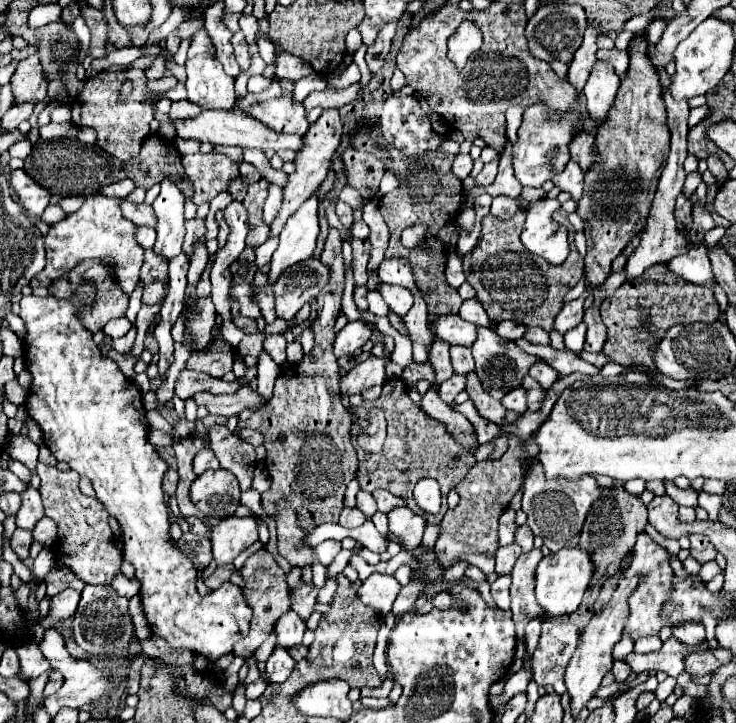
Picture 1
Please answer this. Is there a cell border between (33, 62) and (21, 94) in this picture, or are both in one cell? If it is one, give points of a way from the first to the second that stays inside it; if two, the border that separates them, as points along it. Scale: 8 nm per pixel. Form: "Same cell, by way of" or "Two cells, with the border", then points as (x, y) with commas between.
Same cell, by way of (32, 78)

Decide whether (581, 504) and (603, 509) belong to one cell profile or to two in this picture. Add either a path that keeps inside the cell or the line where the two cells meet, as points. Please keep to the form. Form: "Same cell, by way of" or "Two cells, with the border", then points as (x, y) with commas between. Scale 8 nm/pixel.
Two cells, with the border (577, 546), (588, 513), (592, 510), (594, 503), (601, 497), (601, 494), (603, 494), (602, 488)

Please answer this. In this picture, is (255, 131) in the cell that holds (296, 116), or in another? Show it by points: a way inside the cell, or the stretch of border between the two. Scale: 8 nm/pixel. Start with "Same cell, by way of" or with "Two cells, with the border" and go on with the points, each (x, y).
Two cells, with the border (229, 110), (229, 112), (245, 112), (246, 115), (257, 119), (257, 122), (263, 123), (263, 126), (269, 127), (272, 131), (303, 136)

